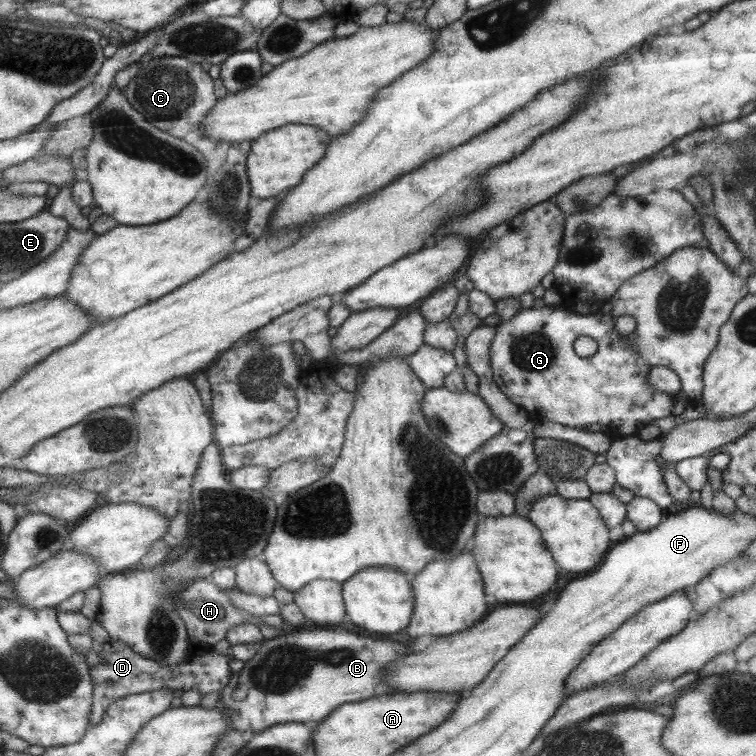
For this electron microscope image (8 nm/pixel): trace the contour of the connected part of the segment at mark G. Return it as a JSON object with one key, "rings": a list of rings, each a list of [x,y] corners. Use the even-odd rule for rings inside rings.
{"rings":[[[543,304],[542,306],[533,306],[531,308],[520,309],[510,321],[502,321],[499,325],[496,326],[496,334],[492,345],[490,345],[490,362],[491,369],[493,372],[493,378],[495,383],[499,386],[499,389],[508,397],[511,404],[518,404],[528,411],[531,418],[534,418],[536,423],[544,421],[557,422],[563,424],[567,427],[582,429],[585,424],[604,424],[604,426],[610,426],[614,422],[622,422],[622,420],[628,420],[628,424],[637,424],[636,426],[642,427],[652,420],[658,420],[658,418],[664,418],[664,416],[670,416],[672,414],[672,407],[674,402],[676,402],[677,395],[670,393],[660,392],[654,387],[650,387],[648,383],[648,374],[650,374],[650,365],[634,351],[626,345],[624,339],[620,339],[618,331],[614,329],[615,320],[612,317],[611,313],[603,313],[601,311],[590,314],[589,312],[583,313],[579,308],[579,313],[570,314],[566,312],[565,309],[562,309],[561,306],[551,307]],[[579,336],[590,336],[594,338],[598,343],[598,349],[596,353],[590,357],[582,358],[576,355],[574,351],[574,341]]]}

